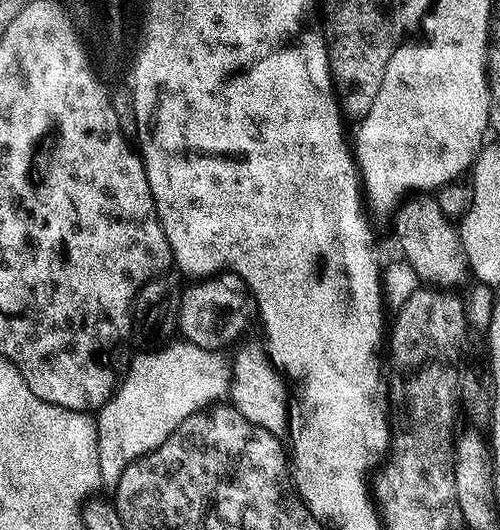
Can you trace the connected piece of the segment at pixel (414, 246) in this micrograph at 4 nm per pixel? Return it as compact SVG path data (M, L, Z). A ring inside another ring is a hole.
M419 196L415 202L408 202L400 209L397 220L397 238L401 241L404 261L415 268L418 279L433 288L461 286L470 277L469 261L463 252L458 227L446 218L440 210L438 199L433 196Z

